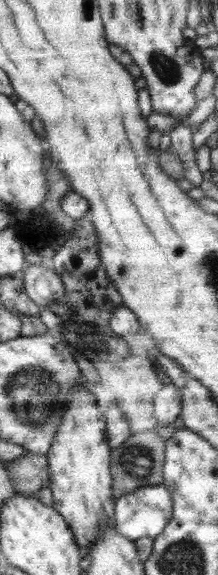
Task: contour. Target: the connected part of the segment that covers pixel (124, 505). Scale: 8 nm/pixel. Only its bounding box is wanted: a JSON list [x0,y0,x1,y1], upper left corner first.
[115,484,173,540]

